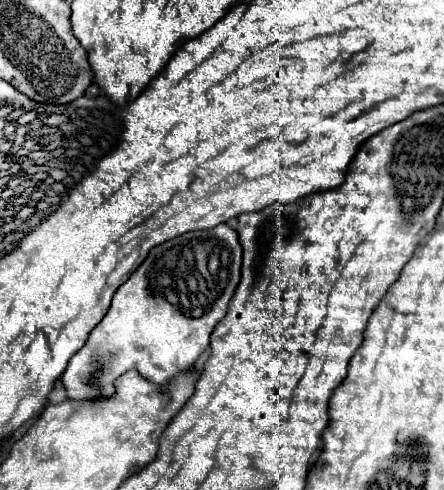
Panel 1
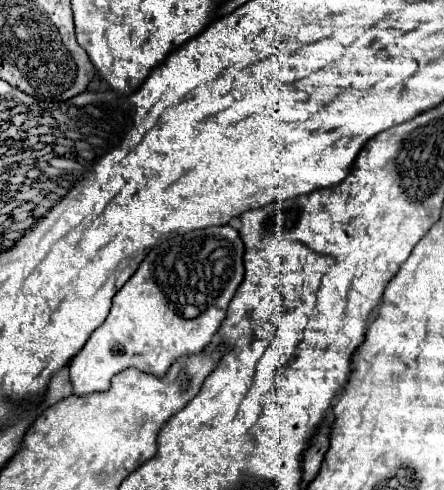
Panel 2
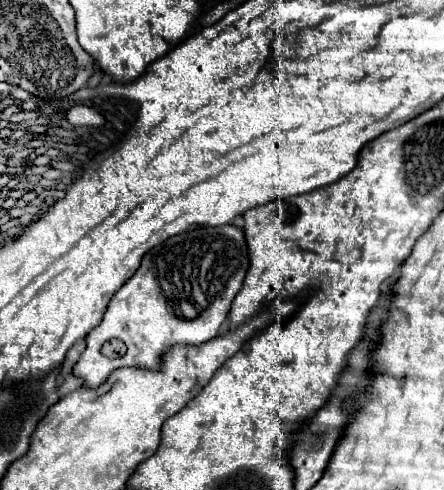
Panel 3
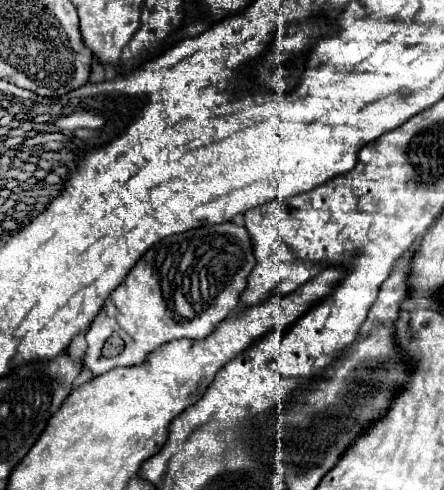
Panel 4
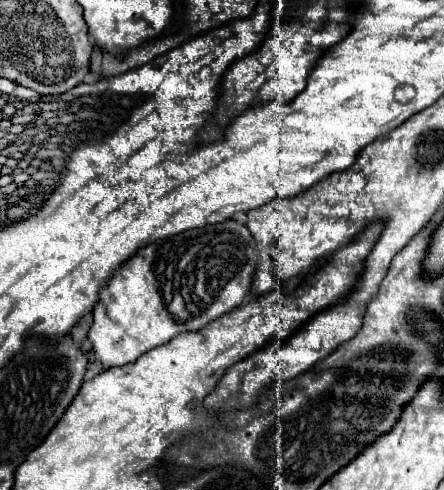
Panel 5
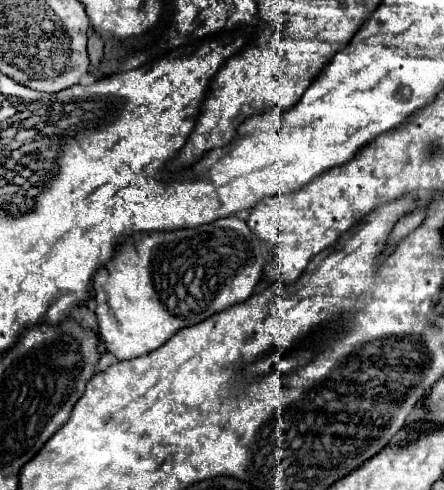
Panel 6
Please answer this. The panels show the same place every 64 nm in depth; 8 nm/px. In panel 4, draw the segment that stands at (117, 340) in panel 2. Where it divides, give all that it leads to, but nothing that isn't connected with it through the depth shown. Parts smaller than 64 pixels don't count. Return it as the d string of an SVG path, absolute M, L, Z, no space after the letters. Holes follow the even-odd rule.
M232 222L202 226L172 238L164 238L138 260L136 268L128 272L126 280L104 302L104 308L86 332L88 350L82 366L88 368L96 378L118 366L144 364L148 354L170 340L208 338L238 306L238 296L246 288L246 278L252 268L254 254L250 236L246 228ZM196 274L198 280L208 282L210 302L200 290L200 302L196 304ZM112 334L118 334L126 346L120 356L104 358L100 350L104 340Z

